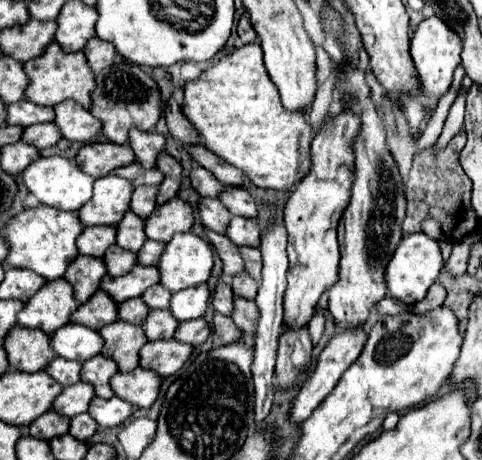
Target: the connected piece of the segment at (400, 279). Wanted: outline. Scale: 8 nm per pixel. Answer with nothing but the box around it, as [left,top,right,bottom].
[386,232,444,304]

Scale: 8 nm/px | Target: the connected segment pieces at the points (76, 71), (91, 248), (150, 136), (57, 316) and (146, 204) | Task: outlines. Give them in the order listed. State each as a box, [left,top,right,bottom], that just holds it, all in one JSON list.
[[24,42,94,106],[76,226,116,258],[128,128,164,168],[16,278,78,334],[130,186,158,218]]

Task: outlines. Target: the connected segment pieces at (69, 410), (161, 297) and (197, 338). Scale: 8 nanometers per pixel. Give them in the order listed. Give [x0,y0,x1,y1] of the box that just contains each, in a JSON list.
[[52,382,94,418],[140,284,170,308],[174,318,210,346]]

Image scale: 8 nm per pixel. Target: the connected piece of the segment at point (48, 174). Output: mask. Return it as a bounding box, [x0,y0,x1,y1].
[20,156,94,212]

